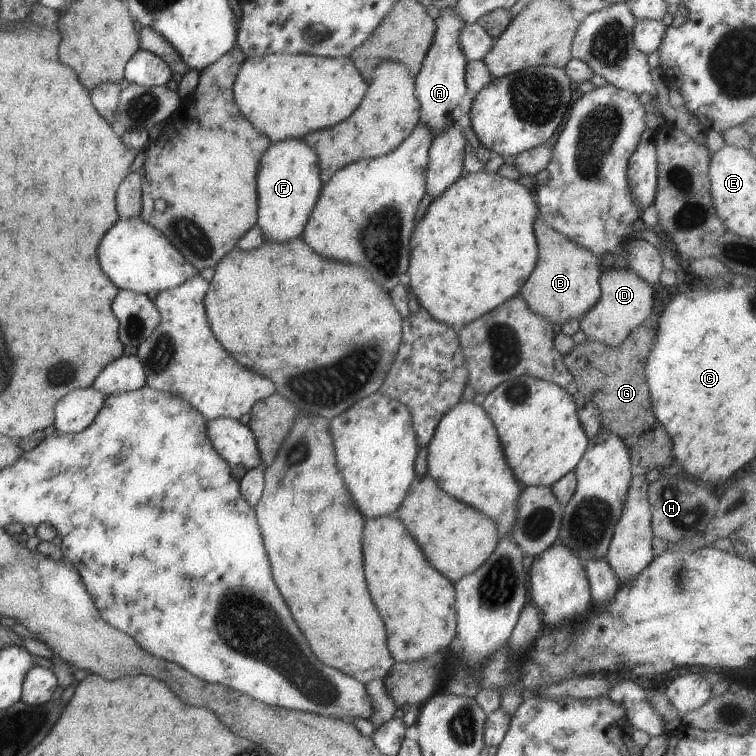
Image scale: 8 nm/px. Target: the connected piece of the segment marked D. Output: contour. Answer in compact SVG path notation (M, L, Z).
M607 267L599 274L600 294L593 305L580 319L580 330L587 339L608 344L610 347L621 344L633 328L643 321L653 320L651 305L653 289L647 281L640 279L631 269Z

